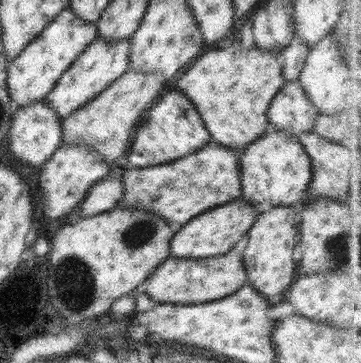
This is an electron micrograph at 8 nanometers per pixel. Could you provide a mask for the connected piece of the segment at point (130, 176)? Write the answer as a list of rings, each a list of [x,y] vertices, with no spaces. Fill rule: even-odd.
[[[209,141],[199,152],[169,163],[146,168],[126,167],[123,173],[125,191],[118,205],[150,211],[166,219],[175,228],[182,227],[193,216],[241,199],[243,184],[239,157],[239,152],[231,152]]]

